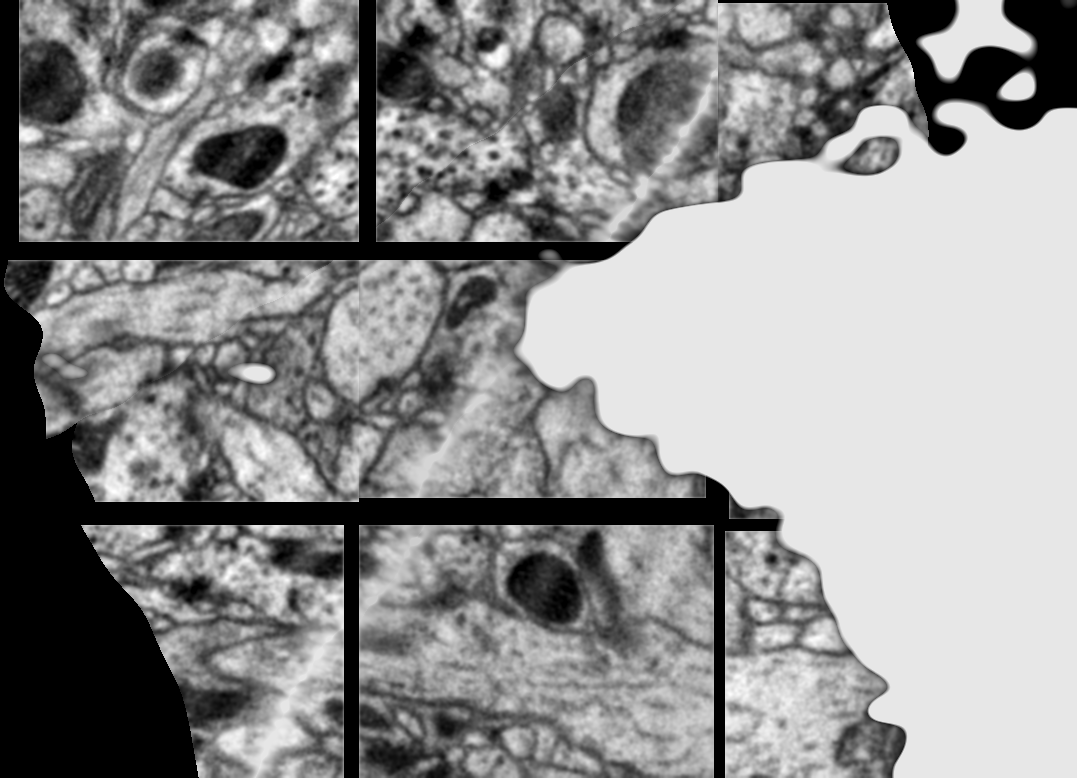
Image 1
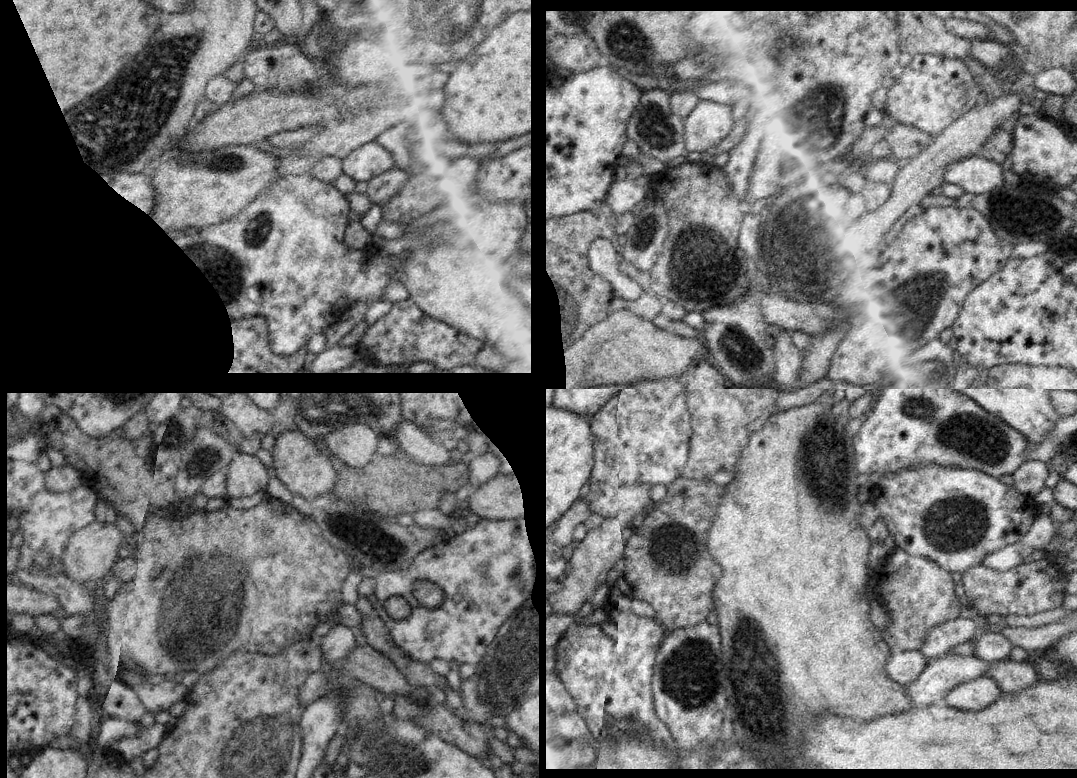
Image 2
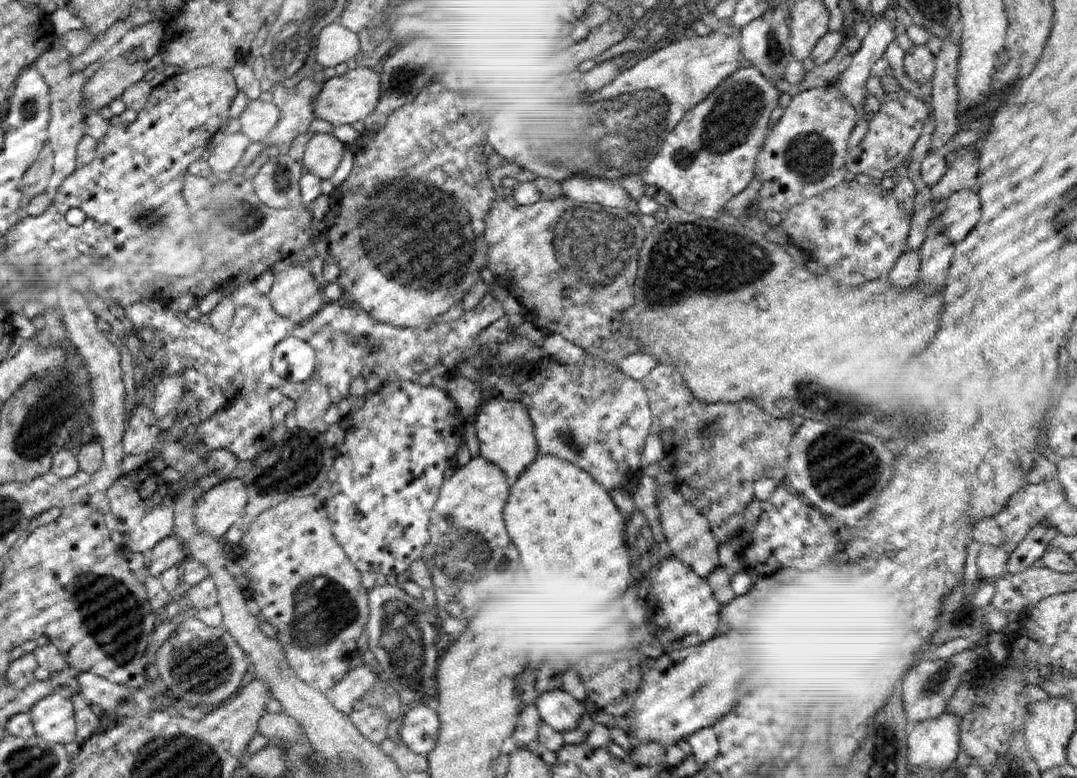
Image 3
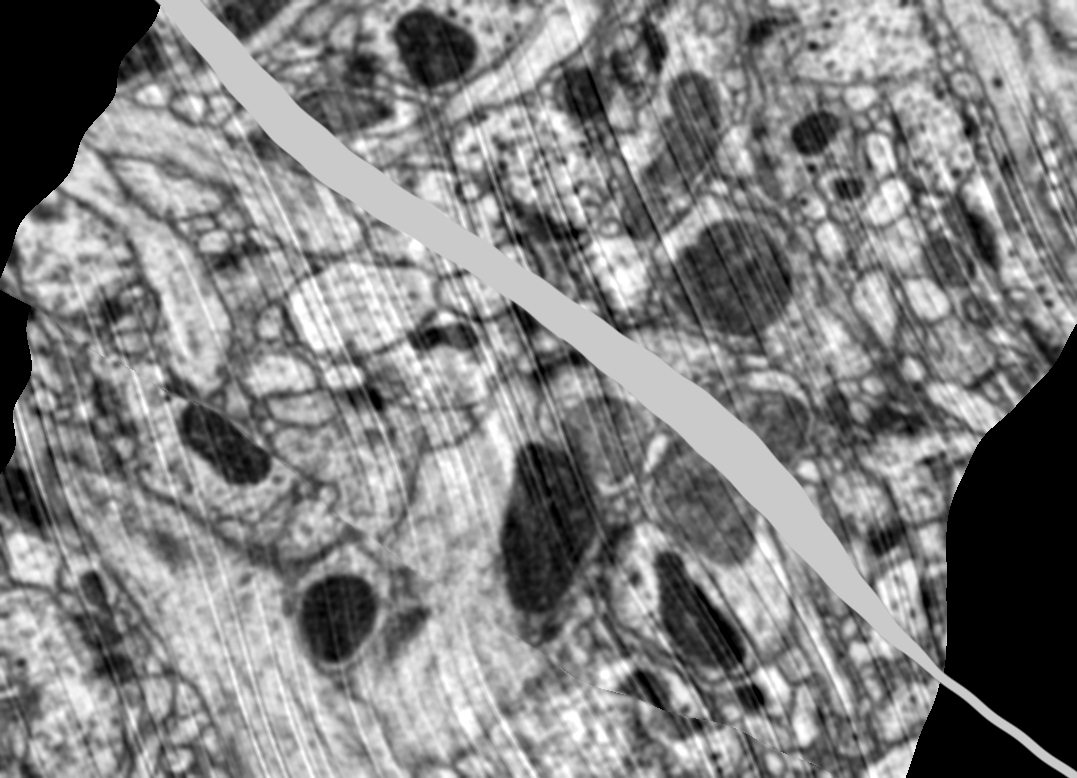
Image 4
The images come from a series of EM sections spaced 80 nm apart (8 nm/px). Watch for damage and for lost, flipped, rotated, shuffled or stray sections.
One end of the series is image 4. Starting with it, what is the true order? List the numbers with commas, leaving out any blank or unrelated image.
4, 1, 3, 2

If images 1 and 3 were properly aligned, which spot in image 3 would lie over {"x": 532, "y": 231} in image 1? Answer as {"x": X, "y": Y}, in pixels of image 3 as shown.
{"x": 504, "y": 402}

